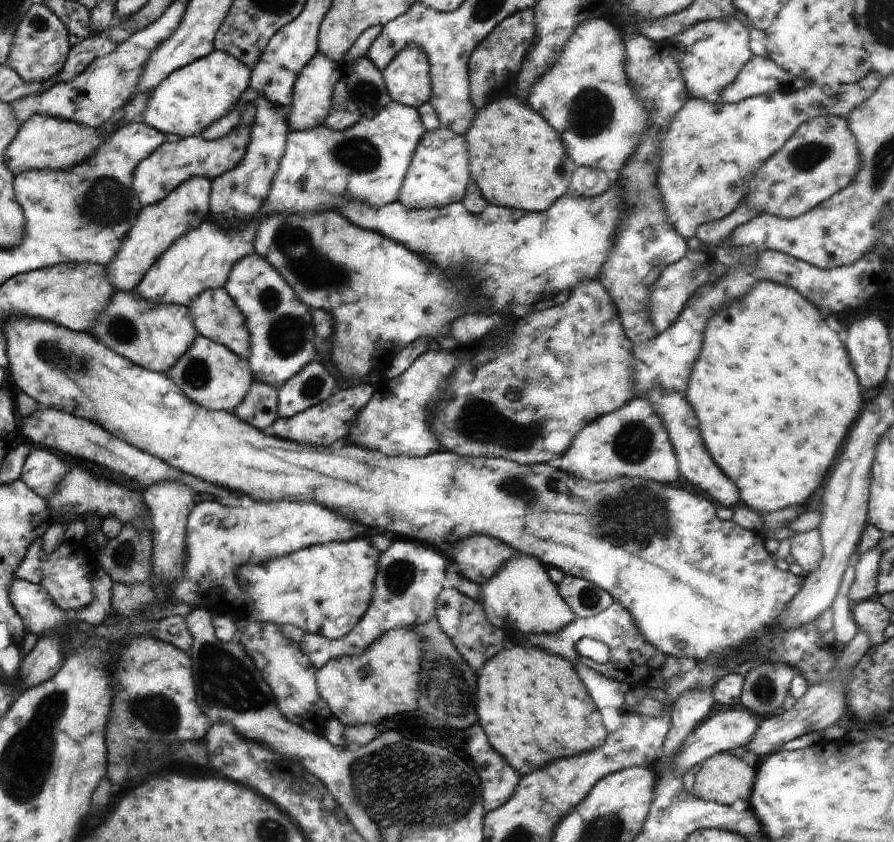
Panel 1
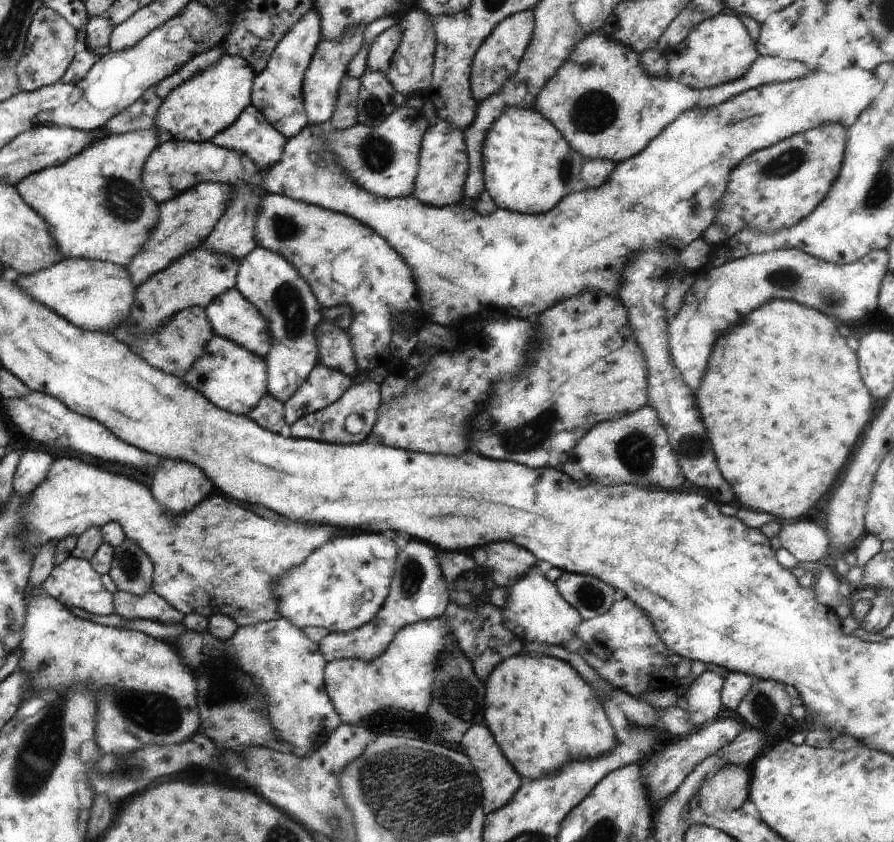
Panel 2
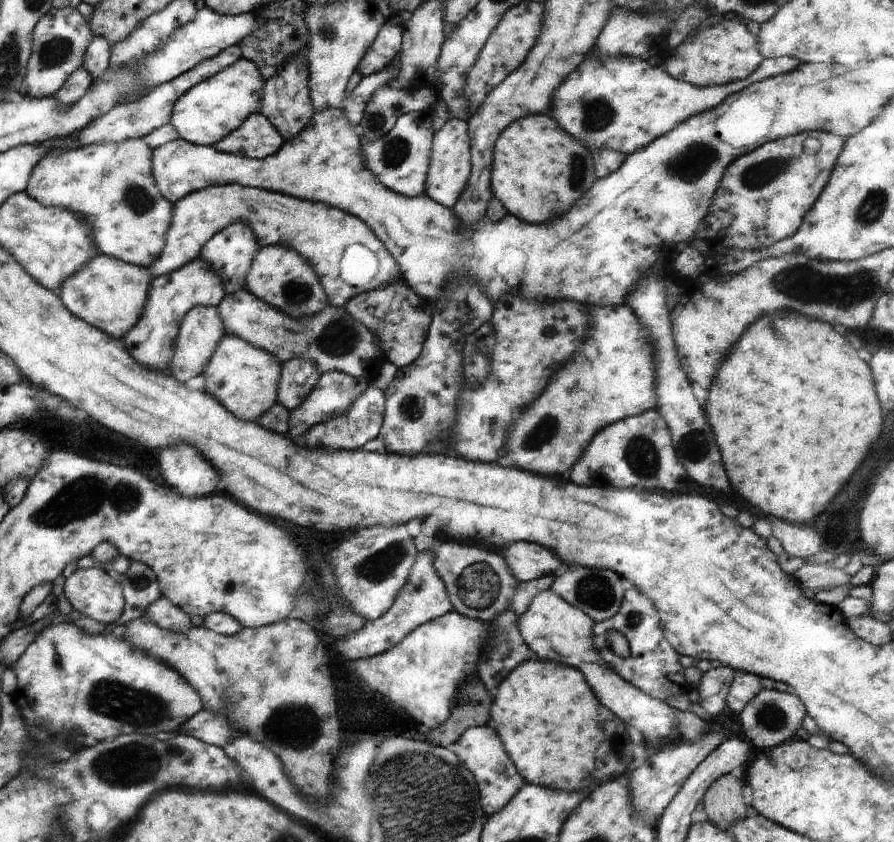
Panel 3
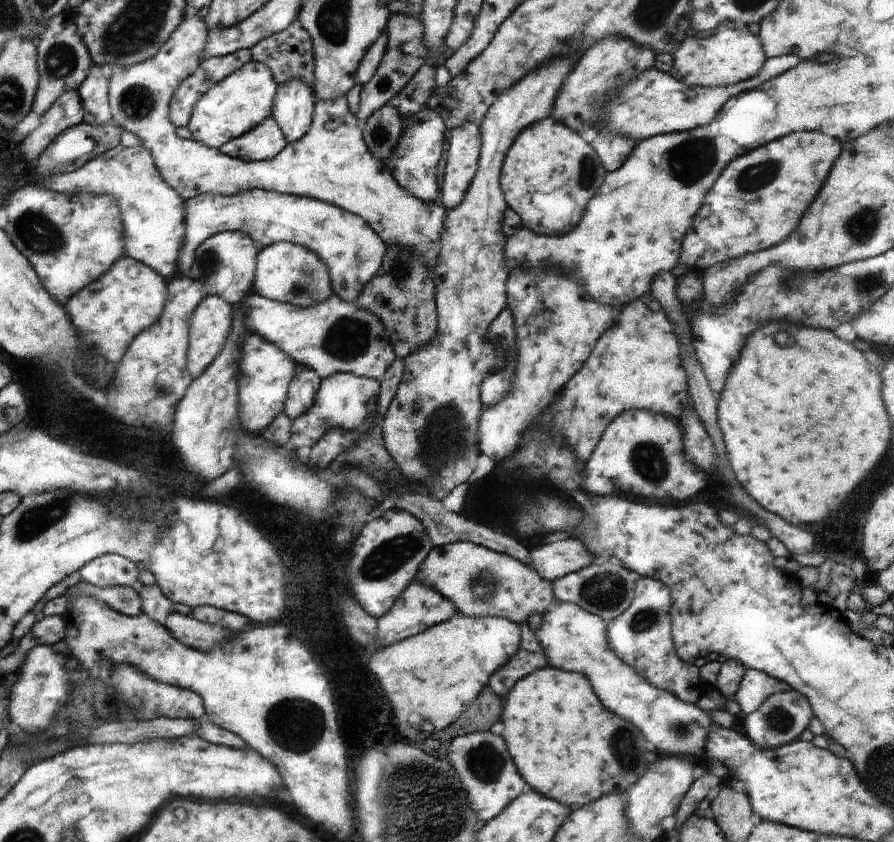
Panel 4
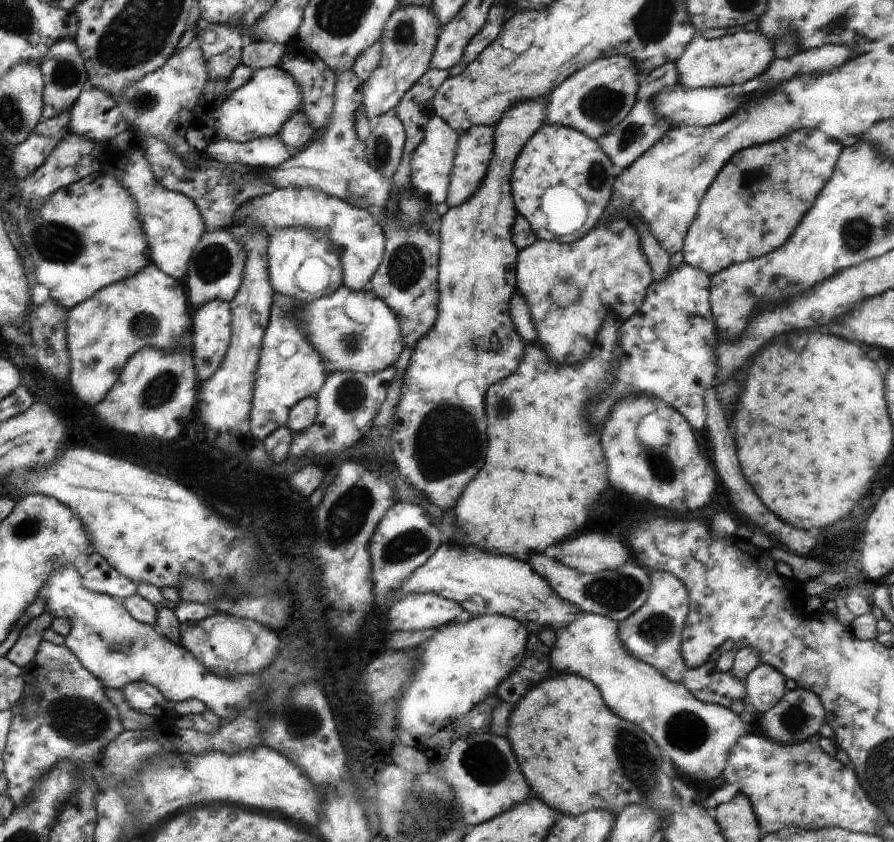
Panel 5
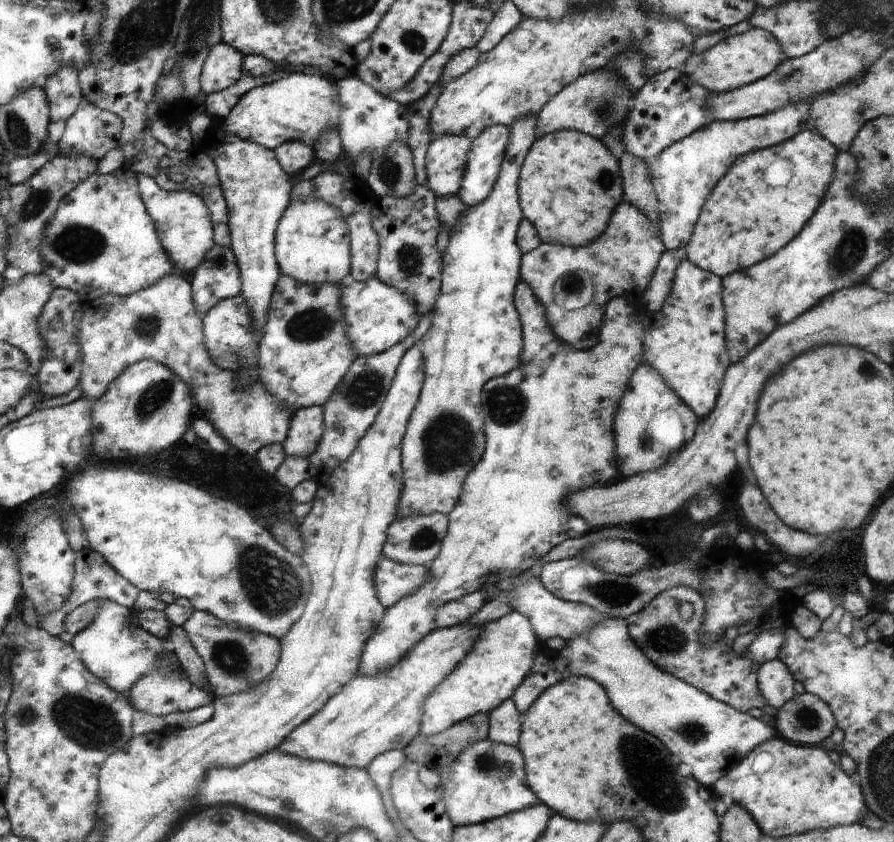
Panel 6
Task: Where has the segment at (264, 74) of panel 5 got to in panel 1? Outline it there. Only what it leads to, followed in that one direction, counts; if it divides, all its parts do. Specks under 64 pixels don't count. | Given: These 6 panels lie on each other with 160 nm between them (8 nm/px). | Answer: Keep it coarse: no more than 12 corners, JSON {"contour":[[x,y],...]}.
{"contour":[[220,51],[151,92],[143,122],[201,135],[240,101],[251,69]]}

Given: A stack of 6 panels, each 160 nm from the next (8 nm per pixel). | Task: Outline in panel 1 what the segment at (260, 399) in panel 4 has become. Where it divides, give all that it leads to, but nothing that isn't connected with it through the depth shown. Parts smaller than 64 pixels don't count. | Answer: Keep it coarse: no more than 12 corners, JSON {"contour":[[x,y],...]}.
{"contour":[[199,335],[166,374],[204,408],[232,413],[254,374]]}

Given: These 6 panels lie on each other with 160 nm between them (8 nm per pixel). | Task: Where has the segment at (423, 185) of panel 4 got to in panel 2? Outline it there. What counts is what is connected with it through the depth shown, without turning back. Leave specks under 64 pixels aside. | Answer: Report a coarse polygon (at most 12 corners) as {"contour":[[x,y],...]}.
{"contour":[[404,105],[376,128],[327,127],[336,162],[379,197],[413,194],[430,121]]}

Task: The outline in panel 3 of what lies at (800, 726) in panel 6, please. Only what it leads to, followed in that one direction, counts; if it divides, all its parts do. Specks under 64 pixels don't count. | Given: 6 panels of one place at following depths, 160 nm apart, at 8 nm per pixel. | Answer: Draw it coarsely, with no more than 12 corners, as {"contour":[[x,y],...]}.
{"contour":[[762,689],[739,714],[752,747],[796,737],[806,707],[789,690]]}

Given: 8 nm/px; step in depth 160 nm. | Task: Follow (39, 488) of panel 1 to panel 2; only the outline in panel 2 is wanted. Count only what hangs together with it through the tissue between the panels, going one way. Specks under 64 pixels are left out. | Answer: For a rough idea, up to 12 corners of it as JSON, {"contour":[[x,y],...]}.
{"contour":[[42,451],[23,452],[13,487],[28,497],[52,468]]}

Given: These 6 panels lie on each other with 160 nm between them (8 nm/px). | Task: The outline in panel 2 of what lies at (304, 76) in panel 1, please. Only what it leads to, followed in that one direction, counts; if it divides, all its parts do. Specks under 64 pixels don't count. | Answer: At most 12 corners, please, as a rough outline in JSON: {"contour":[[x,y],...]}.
{"contour":[[363,30],[322,39],[303,80],[309,124],[328,125]]}

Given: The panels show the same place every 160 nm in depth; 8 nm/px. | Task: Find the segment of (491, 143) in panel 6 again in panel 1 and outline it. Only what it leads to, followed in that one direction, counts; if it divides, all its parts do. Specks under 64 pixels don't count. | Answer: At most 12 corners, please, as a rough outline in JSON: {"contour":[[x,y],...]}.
{"contour":[[428,131],[398,200],[460,203],[472,181],[466,136]]}

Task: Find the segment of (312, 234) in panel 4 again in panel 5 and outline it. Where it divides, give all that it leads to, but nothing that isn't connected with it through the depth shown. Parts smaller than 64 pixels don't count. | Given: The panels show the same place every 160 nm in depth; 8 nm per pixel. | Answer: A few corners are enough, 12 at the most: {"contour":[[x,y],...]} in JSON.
{"contour":[[310,187],[278,188],[233,222],[269,236],[282,227],[325,232],[343,284],[362,291],[383,262],[371,212]]}

